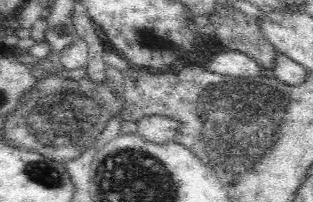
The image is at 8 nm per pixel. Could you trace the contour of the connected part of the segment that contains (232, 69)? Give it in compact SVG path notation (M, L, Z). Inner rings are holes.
M227 49L211 55L202 65L208 71L227 76L254 77L260 75L260 65L240 51Z

